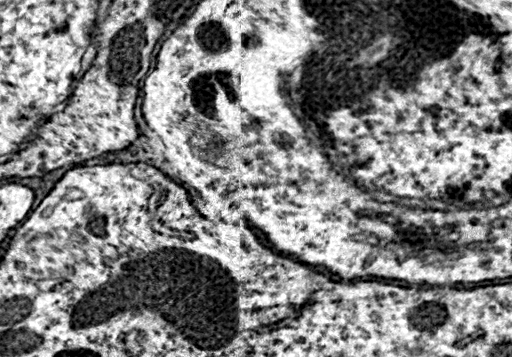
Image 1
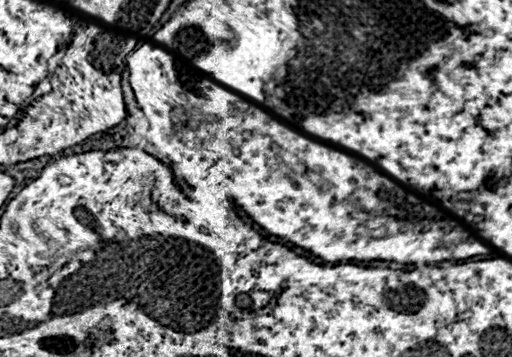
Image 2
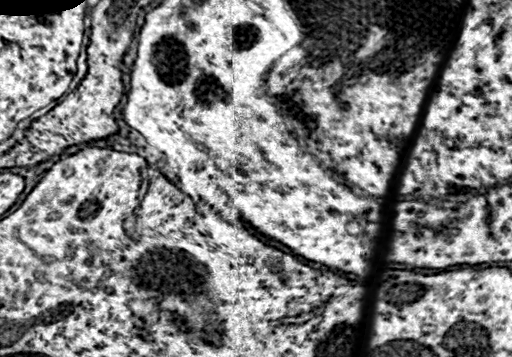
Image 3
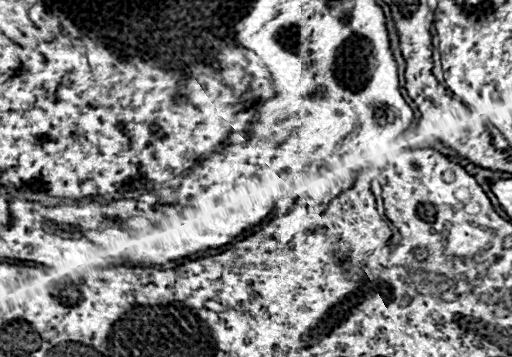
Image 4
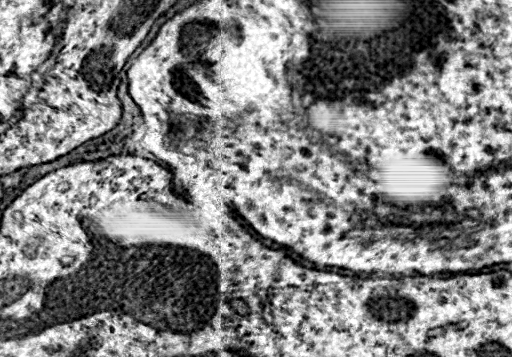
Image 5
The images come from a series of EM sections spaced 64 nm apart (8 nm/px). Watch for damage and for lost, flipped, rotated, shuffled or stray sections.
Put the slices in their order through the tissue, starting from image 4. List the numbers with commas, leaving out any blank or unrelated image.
4, 3, 1, 2, 5

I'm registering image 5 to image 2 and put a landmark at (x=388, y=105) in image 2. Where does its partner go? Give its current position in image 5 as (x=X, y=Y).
(x=394, y=94)

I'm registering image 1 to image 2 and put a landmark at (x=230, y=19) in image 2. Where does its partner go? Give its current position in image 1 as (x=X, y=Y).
(x=255, y=19)

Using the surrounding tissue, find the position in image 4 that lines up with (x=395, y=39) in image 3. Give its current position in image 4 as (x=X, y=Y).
(x=129, y=26)

